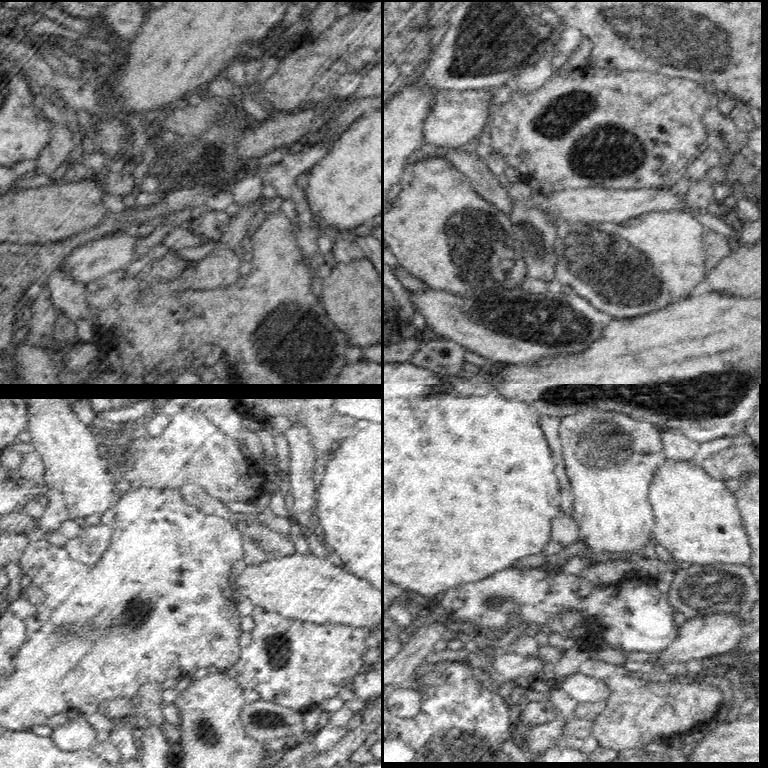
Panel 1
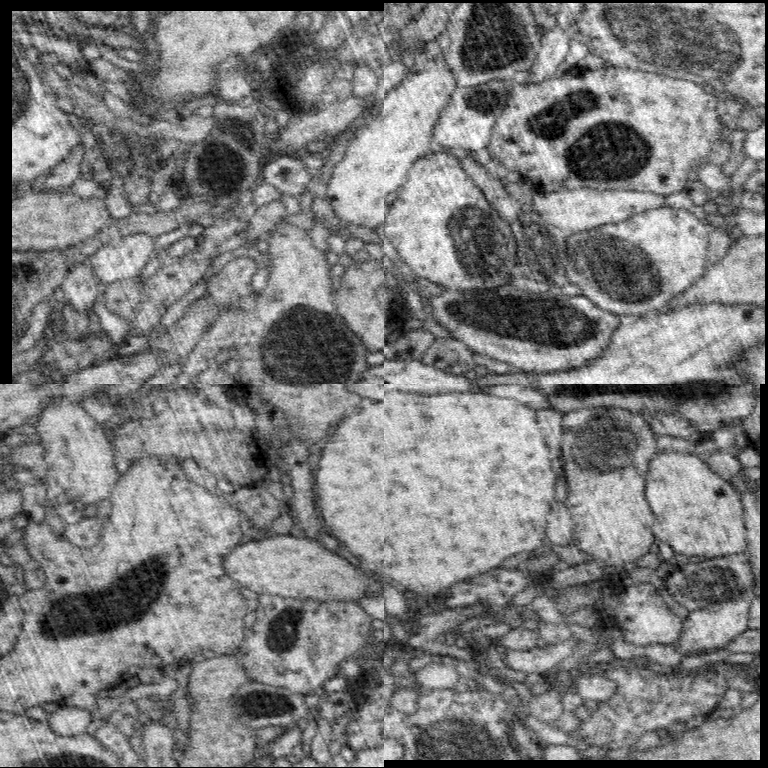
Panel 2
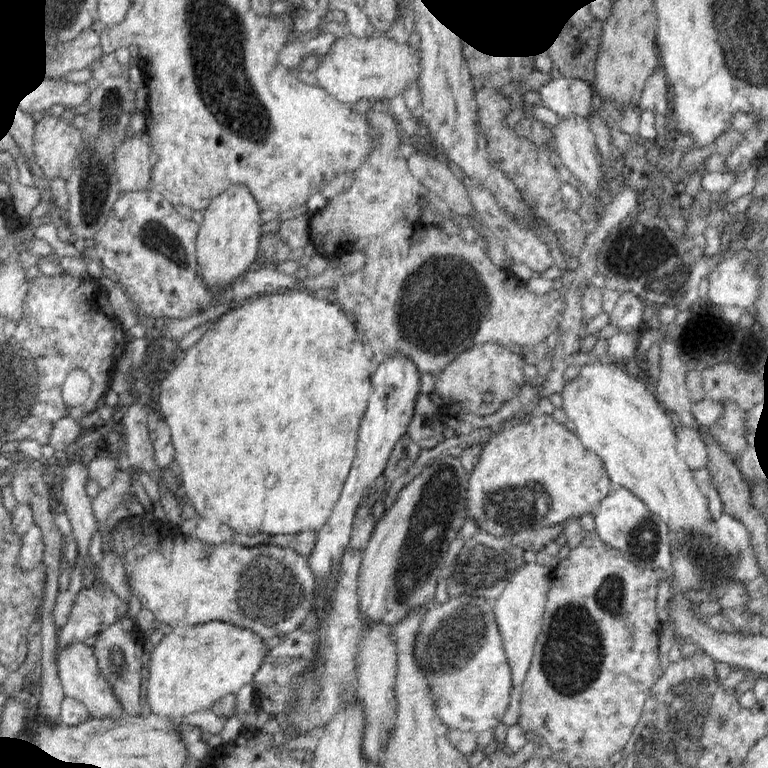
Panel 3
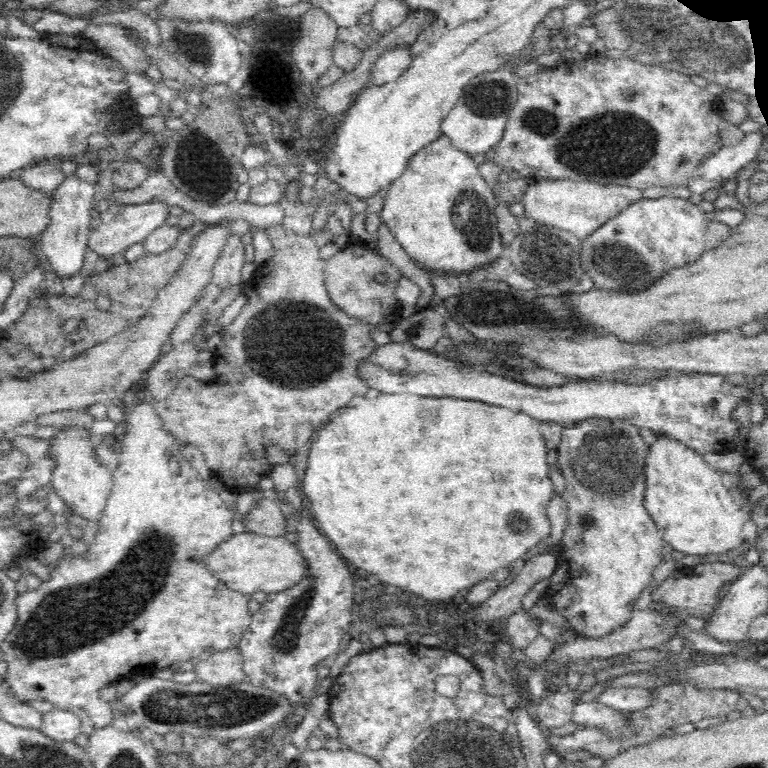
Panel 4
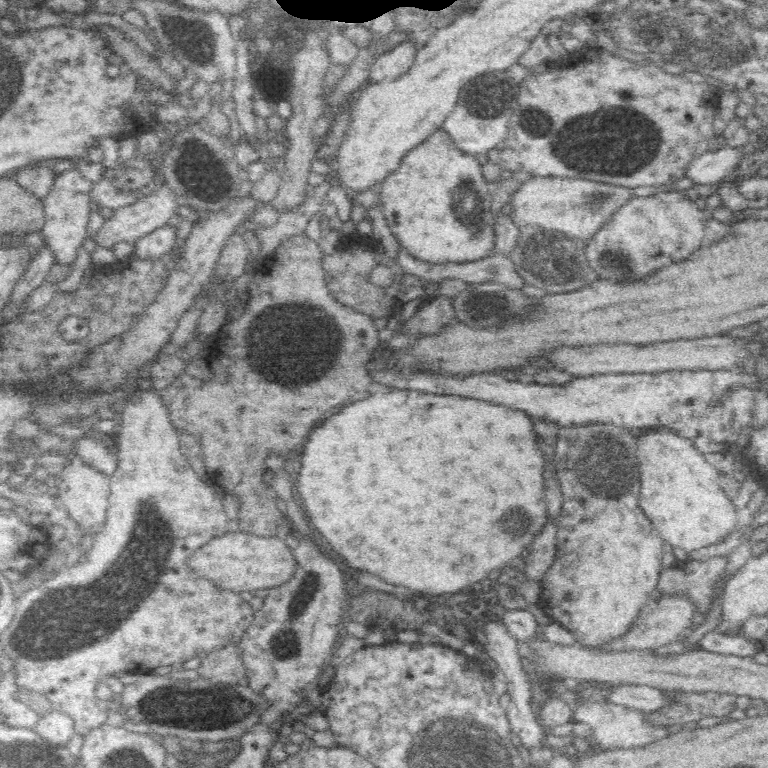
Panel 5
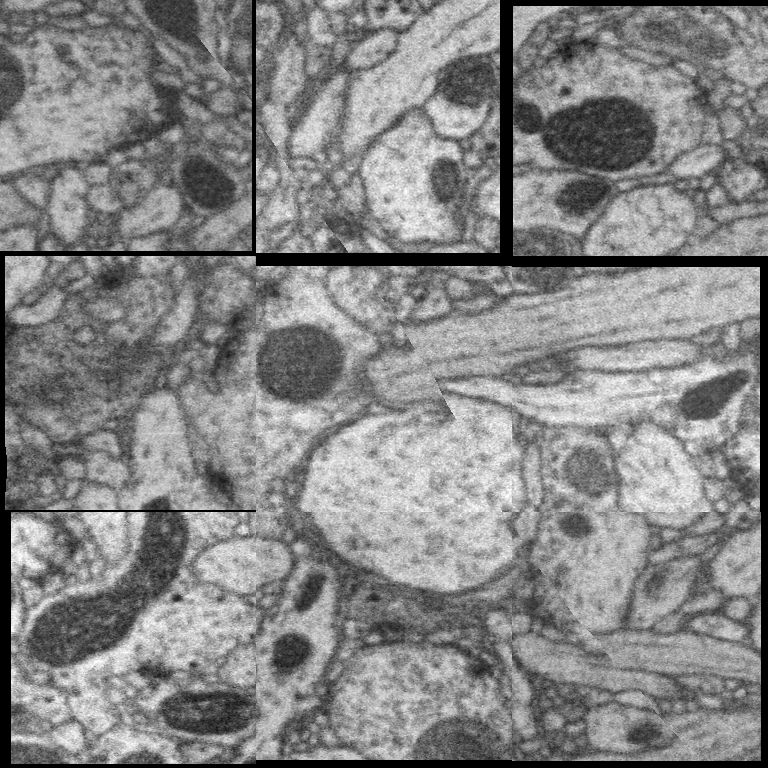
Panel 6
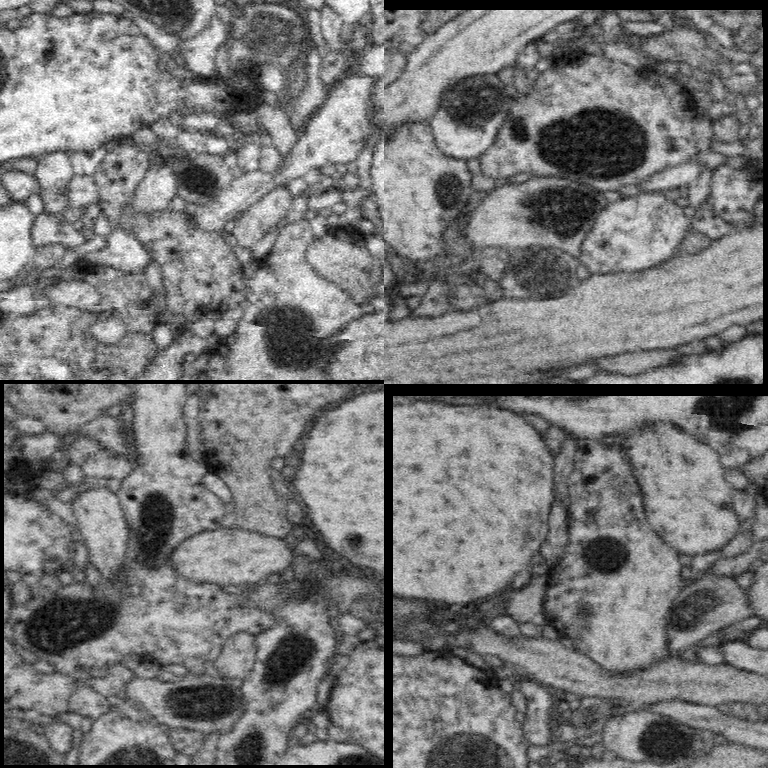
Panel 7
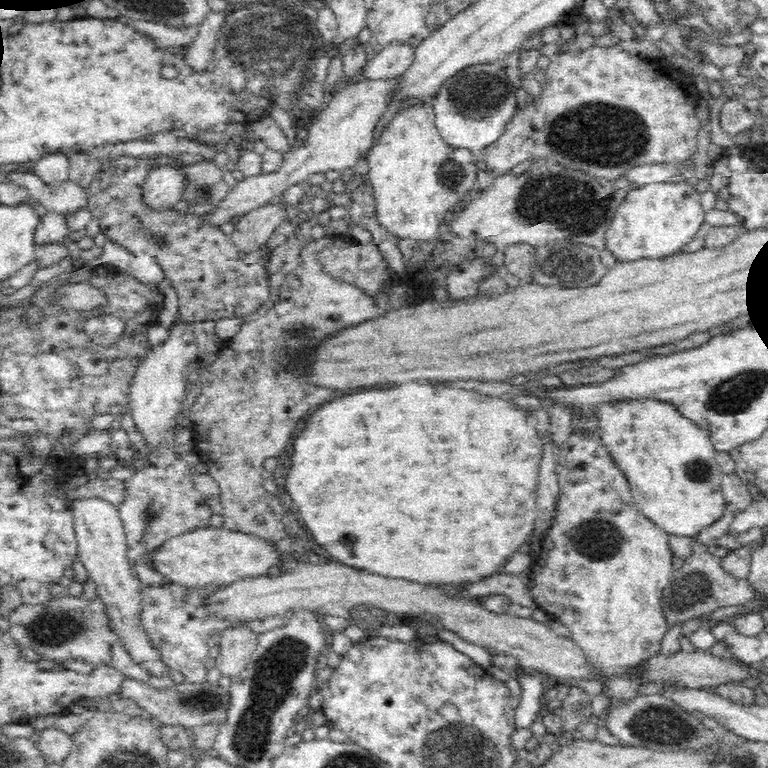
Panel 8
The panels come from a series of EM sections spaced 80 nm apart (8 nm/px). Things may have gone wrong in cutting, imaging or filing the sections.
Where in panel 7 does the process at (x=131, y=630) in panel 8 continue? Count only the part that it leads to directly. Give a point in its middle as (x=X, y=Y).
(x=102, y=525)

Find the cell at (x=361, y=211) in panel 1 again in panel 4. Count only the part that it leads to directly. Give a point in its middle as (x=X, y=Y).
(x=375, y=140)

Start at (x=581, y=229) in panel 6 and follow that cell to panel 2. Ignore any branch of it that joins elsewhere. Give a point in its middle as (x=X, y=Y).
(x=573, y=210)

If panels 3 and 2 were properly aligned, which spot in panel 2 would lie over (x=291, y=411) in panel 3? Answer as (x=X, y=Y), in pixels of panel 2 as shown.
(x=420, y=461)

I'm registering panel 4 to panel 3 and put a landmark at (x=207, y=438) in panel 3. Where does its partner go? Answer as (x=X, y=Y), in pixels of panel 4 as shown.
(x=471, y=547)

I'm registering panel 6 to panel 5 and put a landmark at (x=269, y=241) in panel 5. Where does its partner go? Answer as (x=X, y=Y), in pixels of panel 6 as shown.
(x=263, y=247)

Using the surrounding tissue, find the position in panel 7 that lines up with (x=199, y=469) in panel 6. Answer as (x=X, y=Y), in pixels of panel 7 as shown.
(x=200, y=459)

